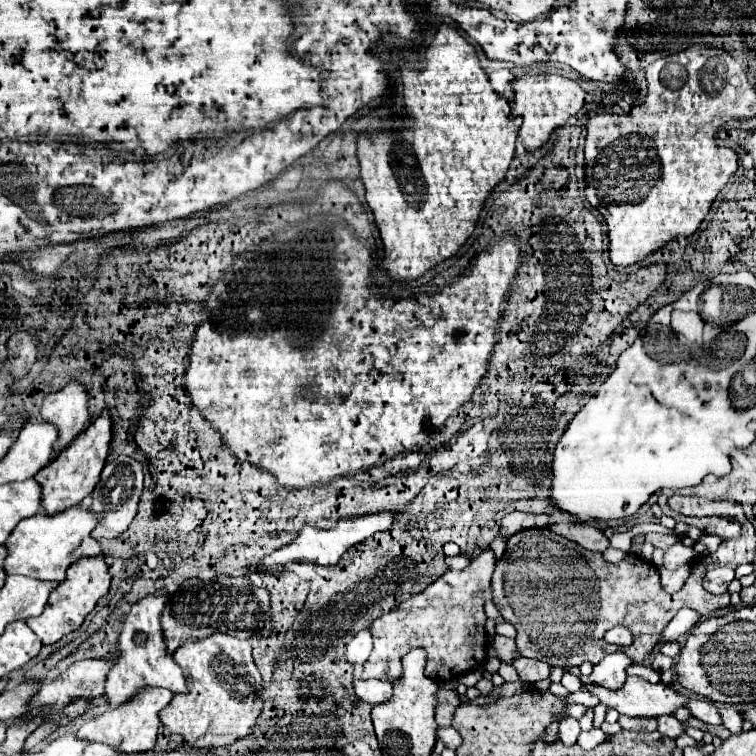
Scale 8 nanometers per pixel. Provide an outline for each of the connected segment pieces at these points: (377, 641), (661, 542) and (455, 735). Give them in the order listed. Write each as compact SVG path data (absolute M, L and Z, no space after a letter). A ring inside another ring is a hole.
M484 549L472 563L462 569L448 569L442 577L430 583L422 593L402 601L396 611L374 619L370 633L374 649L364 663L362 679L392 681L400 675L400 657L412 647L424 647L428 653L425 675L436 683L458 679L462 673L484 667L488 637L484 631L486 615L484 601L492 599L490 577L496 565L492 549Z
M648 533L646 535L646 543L652 543L654 547L658 547L658 549L668 549L670 545L674 545L676 541L678 541L680 537L678 535L674 535L674 533L670 533L670 535L662 535L662 533Z
M438 727L436 739L444 741L444 745L446 745L448 749L456 749L456 747L460 747L460 743L462 743L462 737L460 737L460 733L458 733L454 727Z

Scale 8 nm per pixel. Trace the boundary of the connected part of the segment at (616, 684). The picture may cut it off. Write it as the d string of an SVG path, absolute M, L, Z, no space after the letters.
M620 651L608 653L604 657L604 661L594 665L592 675L588 679L582 679L582 681L584 683L596 683L596 685L602 685L602 687L608 687L608 689L620 689L626 681L626 667L630 663L632 661Z

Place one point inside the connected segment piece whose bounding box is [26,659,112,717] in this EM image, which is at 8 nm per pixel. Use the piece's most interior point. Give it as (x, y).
(84, 679)

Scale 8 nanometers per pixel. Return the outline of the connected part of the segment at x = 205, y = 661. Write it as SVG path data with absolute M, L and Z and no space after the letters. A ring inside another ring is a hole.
M212 633L210 637L206 637L204 641L186 641L180 649L174 651L174 661L180 665L184 677L186 677L186 685L188 685L188 693L180 695L176 693L172 697L172 701L160 711L160 721L166 729L180 733L184 737L186 743L190 743L192 747L200 749L200 747L222 747L222 745L230 745L236 739L252 733L252 725L256 721L256 717L260 715L262 709L262 701L260 701L260 693L262 693L262 679L260 673L254 665L252 659L252 647L248 639L236 639L230 637L226 633ZM238 691L246 691L246 697L240 697Z

